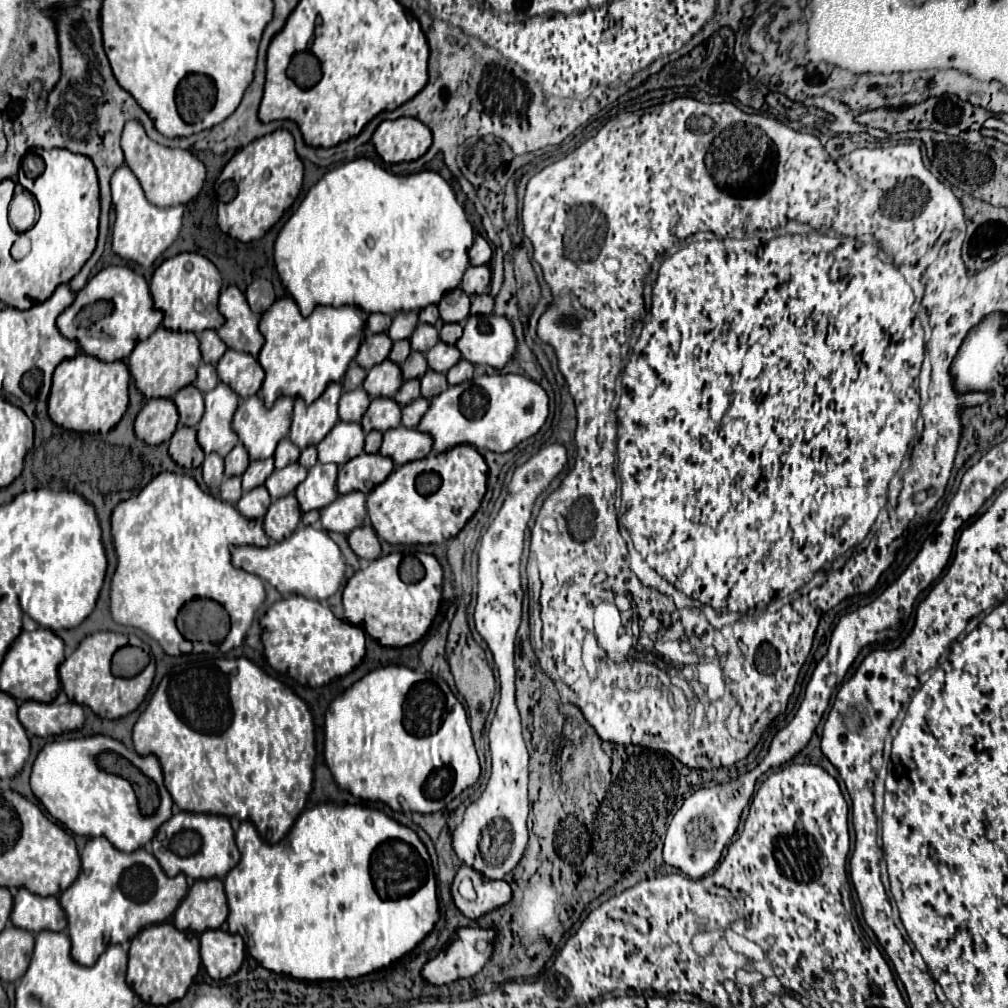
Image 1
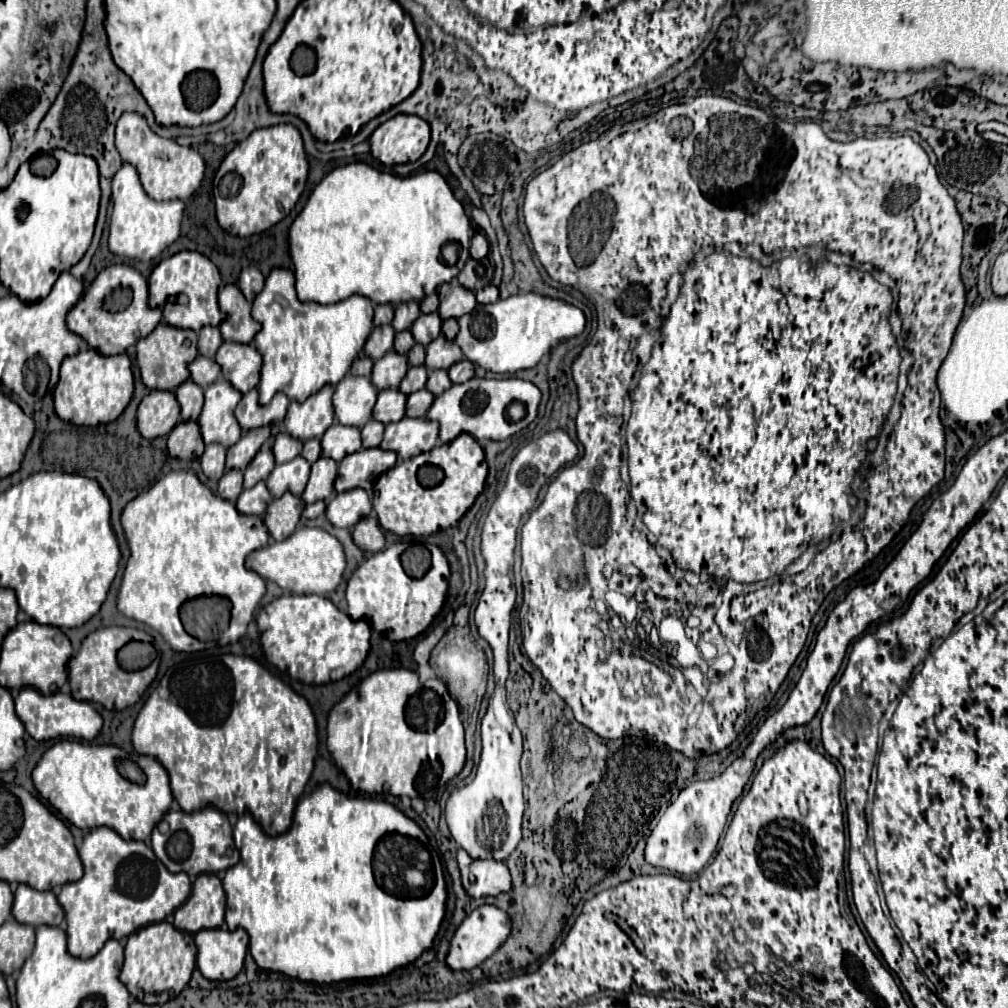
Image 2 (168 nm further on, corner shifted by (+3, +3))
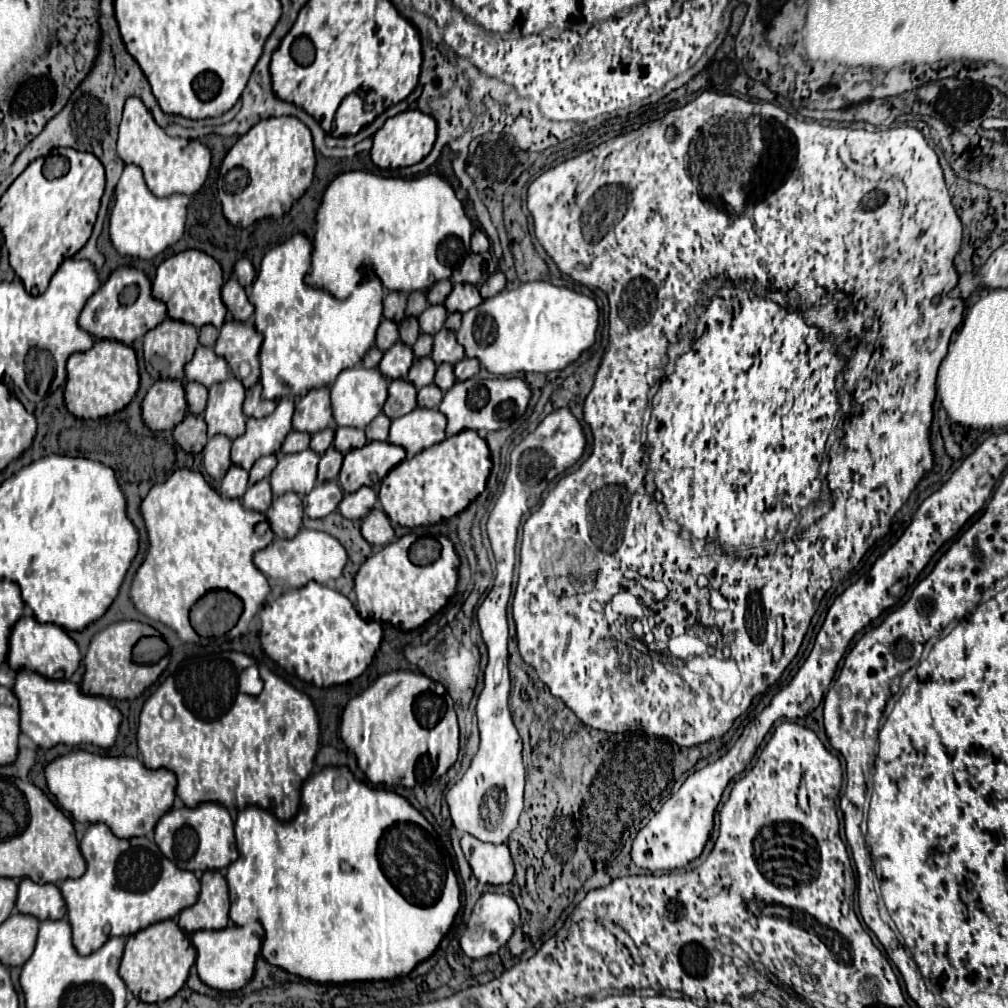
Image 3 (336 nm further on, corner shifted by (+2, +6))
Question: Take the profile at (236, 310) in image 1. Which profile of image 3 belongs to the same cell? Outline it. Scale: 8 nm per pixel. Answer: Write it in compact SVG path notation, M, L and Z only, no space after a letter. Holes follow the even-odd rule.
M229 278L229 280L224 283L221 288L221 298L223 304L225 304L227 310L229 310L229 316L231 316L233 320L247 322L247 320L253 316L253 306L251 306L251 302L247 300L245 290L241 288L241 284L239 284L235 278Z

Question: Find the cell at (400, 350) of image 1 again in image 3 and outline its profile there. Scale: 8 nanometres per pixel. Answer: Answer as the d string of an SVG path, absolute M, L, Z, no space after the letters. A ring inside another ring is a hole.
M403 318L403 322L399 324L399 338L405 342L405 344L415 344L415 340L419 338L419 324L417 324L417 318Z

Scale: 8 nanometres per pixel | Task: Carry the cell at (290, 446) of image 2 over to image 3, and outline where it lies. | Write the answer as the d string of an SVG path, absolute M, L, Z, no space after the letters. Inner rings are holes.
M291 430L289 436L285 438L283 446L281 446L281 454L295 454L295 452L301 452L301 450L309 448L309 440L311 440L311 436L307 432Z

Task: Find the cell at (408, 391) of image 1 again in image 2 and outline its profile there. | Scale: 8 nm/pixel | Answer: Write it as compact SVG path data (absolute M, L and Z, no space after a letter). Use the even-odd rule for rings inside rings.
M418 365L418 367L410 367L408 369L408 375L402 379L400 383L400 391L404 391L406 395L414 393L414 391L420 391L426 387L426 381L428 381L428 369L424 365Z

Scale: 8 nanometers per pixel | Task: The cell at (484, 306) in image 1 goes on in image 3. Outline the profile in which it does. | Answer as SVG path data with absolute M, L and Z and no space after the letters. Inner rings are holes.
M495 272L485 284L481 284L479 292L483 298L491 298L491 296L499 294L503 288L505 288L505 276L503 276L503 272Z

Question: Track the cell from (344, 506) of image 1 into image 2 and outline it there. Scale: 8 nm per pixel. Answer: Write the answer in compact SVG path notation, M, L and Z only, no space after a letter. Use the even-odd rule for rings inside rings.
M344 491L328 501L326 519L336 527L354 527L372 511L372 499L366 491Z

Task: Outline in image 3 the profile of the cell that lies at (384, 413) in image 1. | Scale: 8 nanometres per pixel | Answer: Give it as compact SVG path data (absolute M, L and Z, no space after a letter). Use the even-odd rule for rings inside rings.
M393 380L389 384L389 396L387 396L383 412L391 420L399 418L399 416L405 416L405 414L409 414L417 406L415 404L415 396L417 396L417 390L415 390L415 386L411 382L407 382L407 380Z

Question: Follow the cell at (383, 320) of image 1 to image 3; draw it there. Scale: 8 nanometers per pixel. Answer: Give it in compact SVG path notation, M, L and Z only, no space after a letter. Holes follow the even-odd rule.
M389 292L383 300L383 316L393 322L401 322L405 316L407 296L403 292Z

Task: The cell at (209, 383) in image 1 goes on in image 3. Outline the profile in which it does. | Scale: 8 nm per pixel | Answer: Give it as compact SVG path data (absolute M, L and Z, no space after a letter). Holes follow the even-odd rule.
M199 346L193 360L185 364L185 378L199 382L203 386L211 386L215 382L223 382L229 376L229 366L223 358L219 358L213 348Z

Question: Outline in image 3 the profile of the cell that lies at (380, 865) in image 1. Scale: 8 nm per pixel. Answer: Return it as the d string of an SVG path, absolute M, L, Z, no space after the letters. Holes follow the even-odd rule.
M329 766L329 768L323 768L319 774L311 776L303 784L301 806L299 806L299 812L293 820L281 822L273 814L269 814L267 810L257 808L257 806L249 806L237 816L234 832L237 836L239 858L227 868L227 876L225 876L227 884L229 884L231 906L229 917L238 926L242 926L244 920L259 920L265 930L265 938L263 938L263 946L261 946L263 958L269 964L279 966L279 968L283 968L291 974L297 974L305 980L313 980L313 982L321 982L321 984L327 984L327 982L341 984L341 982L387 980L393 976L405 976L419 962L427 960L435 952L441 938L445 936L445 932L453 924L455 914L459 912L459 906L461 906L459 894L461 892L459 892L459 884L457 884L457 876L455 876L455 868L453 868L451 846L447 844L445 848L441 848L433 826L403 796L383 788L369 788L367 784L355 780L347 768Z

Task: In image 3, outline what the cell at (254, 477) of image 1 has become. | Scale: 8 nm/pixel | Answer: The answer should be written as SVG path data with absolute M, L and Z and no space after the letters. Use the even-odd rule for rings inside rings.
M263 456L261 460L257 460L257 464L253 464L253 468L249 470L249 484L255 484L263 478L267 478L271 474L271 470L277 466L277 456Z

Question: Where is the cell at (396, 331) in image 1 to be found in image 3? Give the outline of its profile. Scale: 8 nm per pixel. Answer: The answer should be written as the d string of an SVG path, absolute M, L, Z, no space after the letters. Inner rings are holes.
M411 292L409 298L407 298L407 310L405 310L405 314L407 316L419 316L427 306L429 306L429 302L427 302L425 292Z

